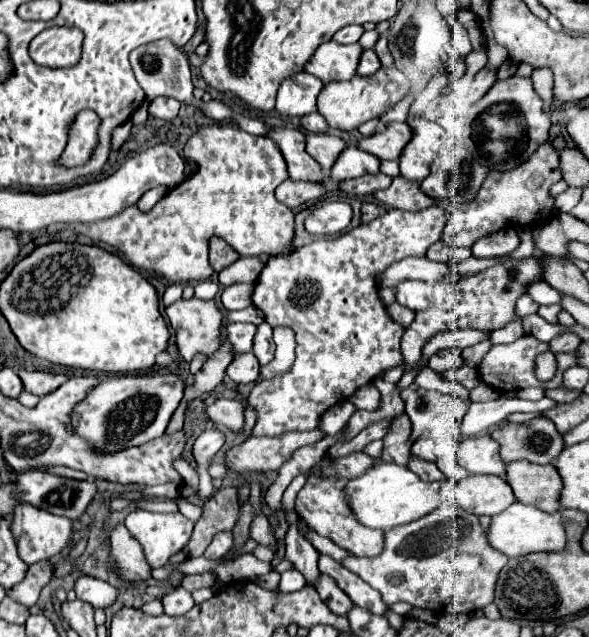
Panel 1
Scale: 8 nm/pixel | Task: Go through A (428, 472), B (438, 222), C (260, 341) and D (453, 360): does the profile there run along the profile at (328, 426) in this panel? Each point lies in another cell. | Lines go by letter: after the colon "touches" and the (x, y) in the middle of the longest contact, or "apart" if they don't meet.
A: apart
B: touches (331, 407)
C: apart
D: apart

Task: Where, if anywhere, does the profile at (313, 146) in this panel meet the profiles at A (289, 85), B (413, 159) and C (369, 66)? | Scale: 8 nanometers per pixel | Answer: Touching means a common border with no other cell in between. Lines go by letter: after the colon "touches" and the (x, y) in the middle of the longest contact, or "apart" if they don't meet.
A: apart
B: apart
C: apart

